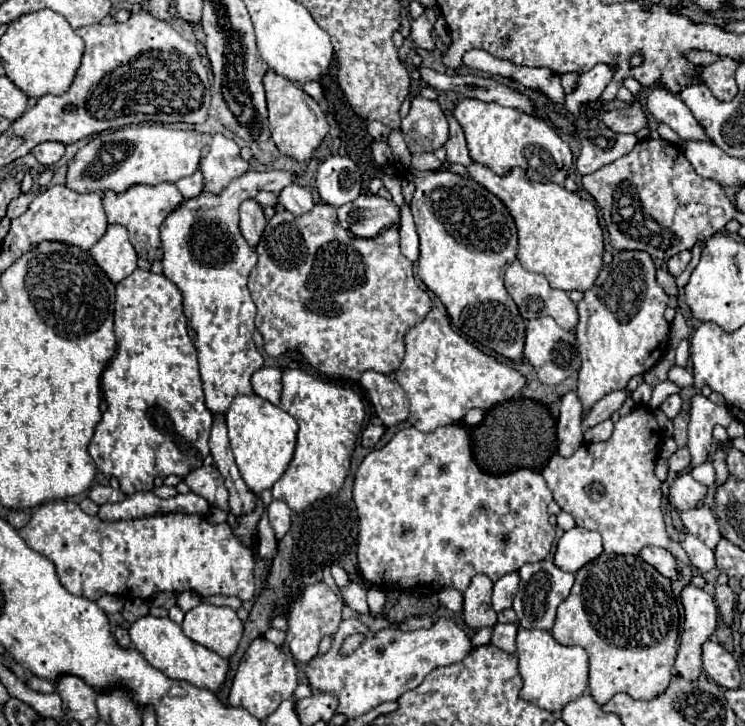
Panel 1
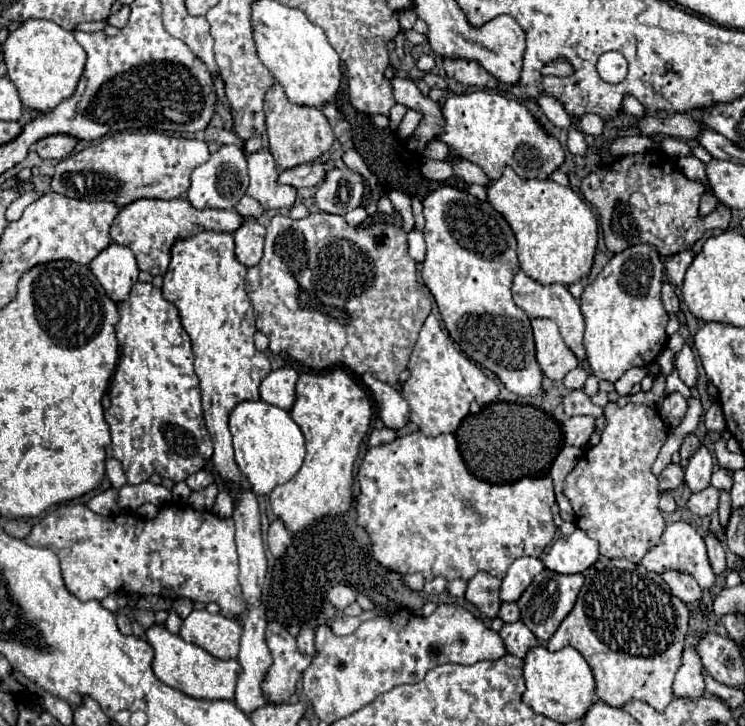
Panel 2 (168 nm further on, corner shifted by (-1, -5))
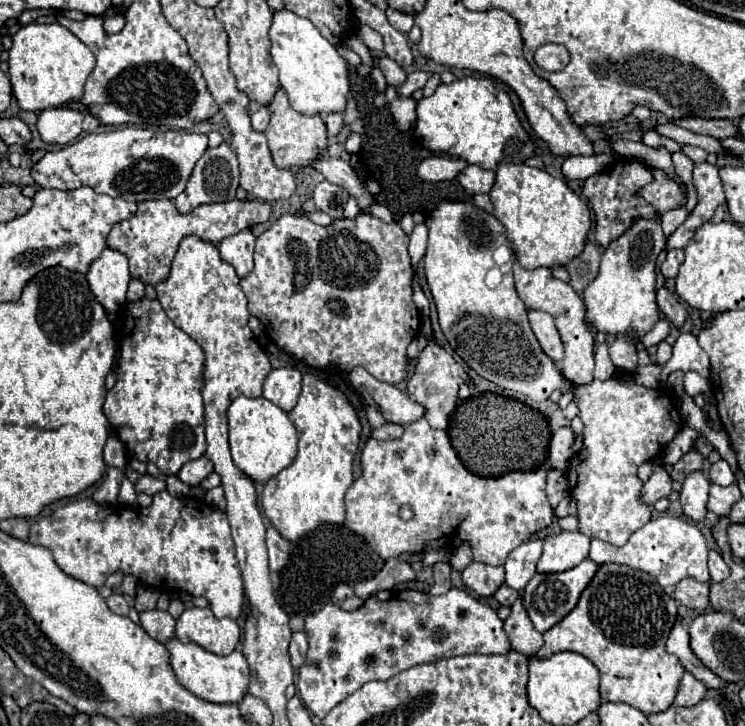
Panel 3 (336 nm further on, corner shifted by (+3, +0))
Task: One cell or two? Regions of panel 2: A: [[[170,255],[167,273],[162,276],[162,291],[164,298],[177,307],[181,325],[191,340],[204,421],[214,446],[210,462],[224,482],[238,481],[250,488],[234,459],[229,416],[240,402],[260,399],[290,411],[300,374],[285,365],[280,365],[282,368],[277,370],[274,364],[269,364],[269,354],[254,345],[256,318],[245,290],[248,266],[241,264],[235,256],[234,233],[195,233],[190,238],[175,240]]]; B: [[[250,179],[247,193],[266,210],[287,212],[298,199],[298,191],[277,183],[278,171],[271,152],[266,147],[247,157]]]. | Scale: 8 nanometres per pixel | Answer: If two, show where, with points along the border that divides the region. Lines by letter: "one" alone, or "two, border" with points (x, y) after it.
A: two, border (274, 367), (258, 385), (260, 398)
B: one

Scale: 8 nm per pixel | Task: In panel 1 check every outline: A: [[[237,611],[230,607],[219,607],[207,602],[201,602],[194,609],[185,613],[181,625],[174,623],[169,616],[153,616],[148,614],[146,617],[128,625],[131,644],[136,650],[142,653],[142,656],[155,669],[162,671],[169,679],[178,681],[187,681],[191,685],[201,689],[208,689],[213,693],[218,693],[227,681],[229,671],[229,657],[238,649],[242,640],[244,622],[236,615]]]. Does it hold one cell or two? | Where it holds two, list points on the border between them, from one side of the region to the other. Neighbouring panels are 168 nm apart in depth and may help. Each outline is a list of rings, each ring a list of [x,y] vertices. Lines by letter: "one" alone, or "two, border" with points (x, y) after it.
A: two, border (181, 625), (181, 630), (194, 641), (228, 658)

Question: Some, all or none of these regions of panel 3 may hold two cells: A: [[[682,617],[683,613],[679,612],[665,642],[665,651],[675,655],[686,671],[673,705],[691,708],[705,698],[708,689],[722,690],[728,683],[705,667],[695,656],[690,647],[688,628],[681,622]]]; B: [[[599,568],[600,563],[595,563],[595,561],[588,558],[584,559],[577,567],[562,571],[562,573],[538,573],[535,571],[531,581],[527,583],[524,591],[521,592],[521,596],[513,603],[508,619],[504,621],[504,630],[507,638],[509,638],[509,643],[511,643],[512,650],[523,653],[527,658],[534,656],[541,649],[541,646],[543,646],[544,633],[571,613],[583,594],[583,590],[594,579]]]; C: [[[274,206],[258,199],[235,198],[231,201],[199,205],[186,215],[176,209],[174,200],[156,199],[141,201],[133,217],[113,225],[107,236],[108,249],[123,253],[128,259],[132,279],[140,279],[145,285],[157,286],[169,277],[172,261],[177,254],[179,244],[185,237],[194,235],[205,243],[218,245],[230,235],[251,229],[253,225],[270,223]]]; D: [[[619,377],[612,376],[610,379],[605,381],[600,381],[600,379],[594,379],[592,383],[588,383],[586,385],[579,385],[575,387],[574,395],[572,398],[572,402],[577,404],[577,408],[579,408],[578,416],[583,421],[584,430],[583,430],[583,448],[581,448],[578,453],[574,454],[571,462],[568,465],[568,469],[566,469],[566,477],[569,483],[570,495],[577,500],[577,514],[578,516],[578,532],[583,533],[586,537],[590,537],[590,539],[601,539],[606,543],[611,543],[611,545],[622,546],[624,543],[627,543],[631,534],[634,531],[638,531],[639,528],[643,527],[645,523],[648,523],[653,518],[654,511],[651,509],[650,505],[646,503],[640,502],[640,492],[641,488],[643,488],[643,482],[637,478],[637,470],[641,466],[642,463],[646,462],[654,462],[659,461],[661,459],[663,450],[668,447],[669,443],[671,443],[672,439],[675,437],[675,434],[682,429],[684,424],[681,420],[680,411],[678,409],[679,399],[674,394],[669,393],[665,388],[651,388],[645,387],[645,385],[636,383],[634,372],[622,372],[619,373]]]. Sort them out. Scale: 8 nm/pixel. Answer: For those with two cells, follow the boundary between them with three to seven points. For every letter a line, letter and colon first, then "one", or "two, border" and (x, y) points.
A: two, border (686, 672), (690, 672), (708, 688)
B: two, border (521, 594), (528, 617), (532, 624), (543, 634)
C: one
D: one

